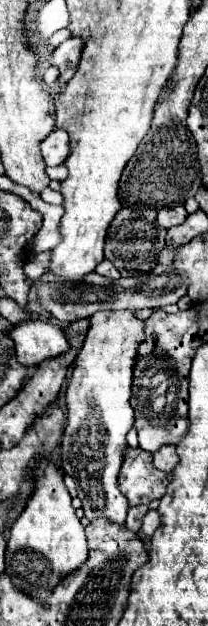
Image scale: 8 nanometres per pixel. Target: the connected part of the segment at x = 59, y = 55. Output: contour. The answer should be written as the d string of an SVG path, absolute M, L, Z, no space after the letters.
M71 37L53 51L51 65L55 65L59 69L59 77L57 77L59 87L63 87L63 83L67 83L67 79L71 79L71 75L75 73L75 67L79 65L79 49L81 49L81 45L83 43L79 43L79 39Z

